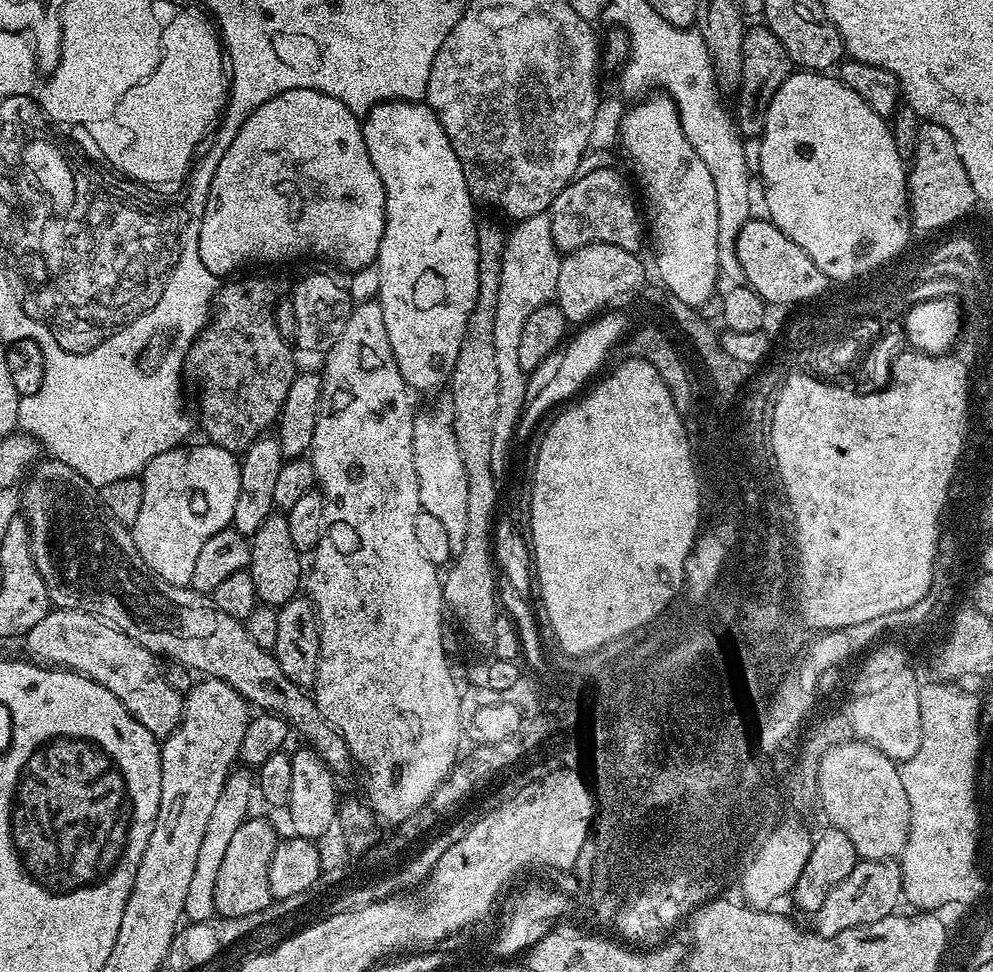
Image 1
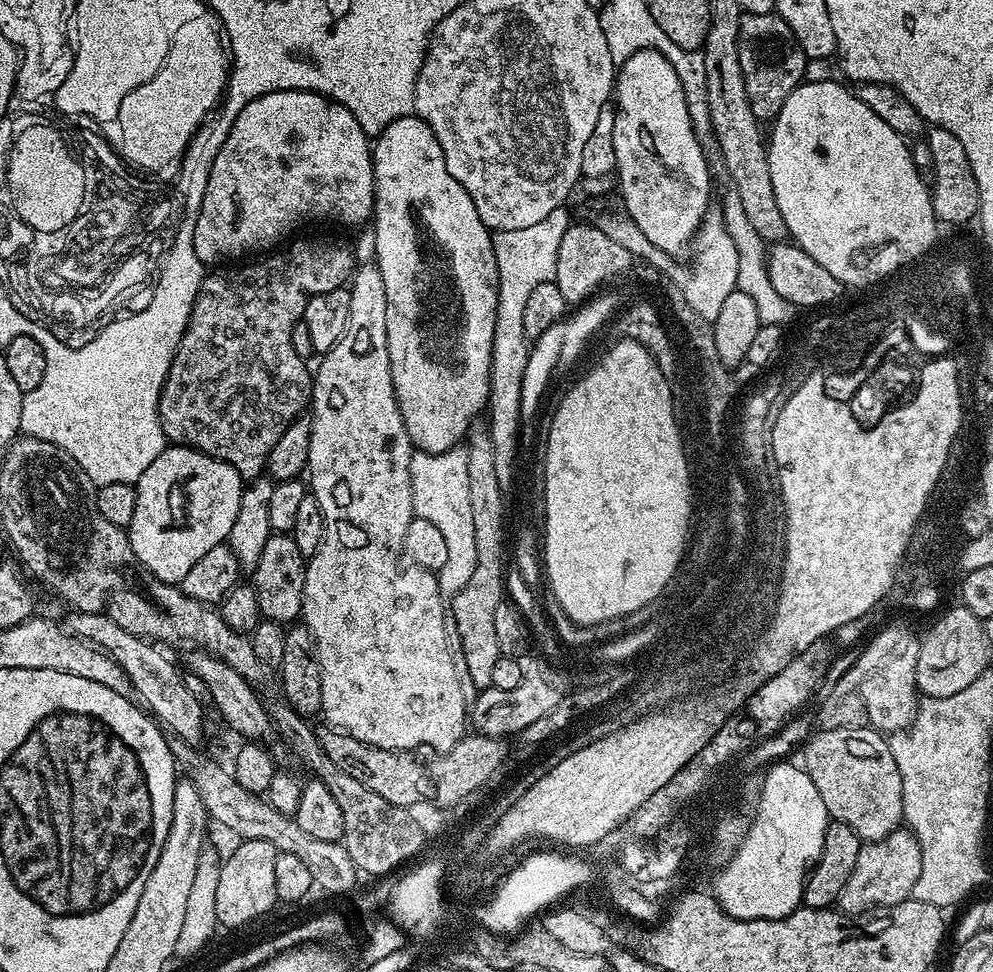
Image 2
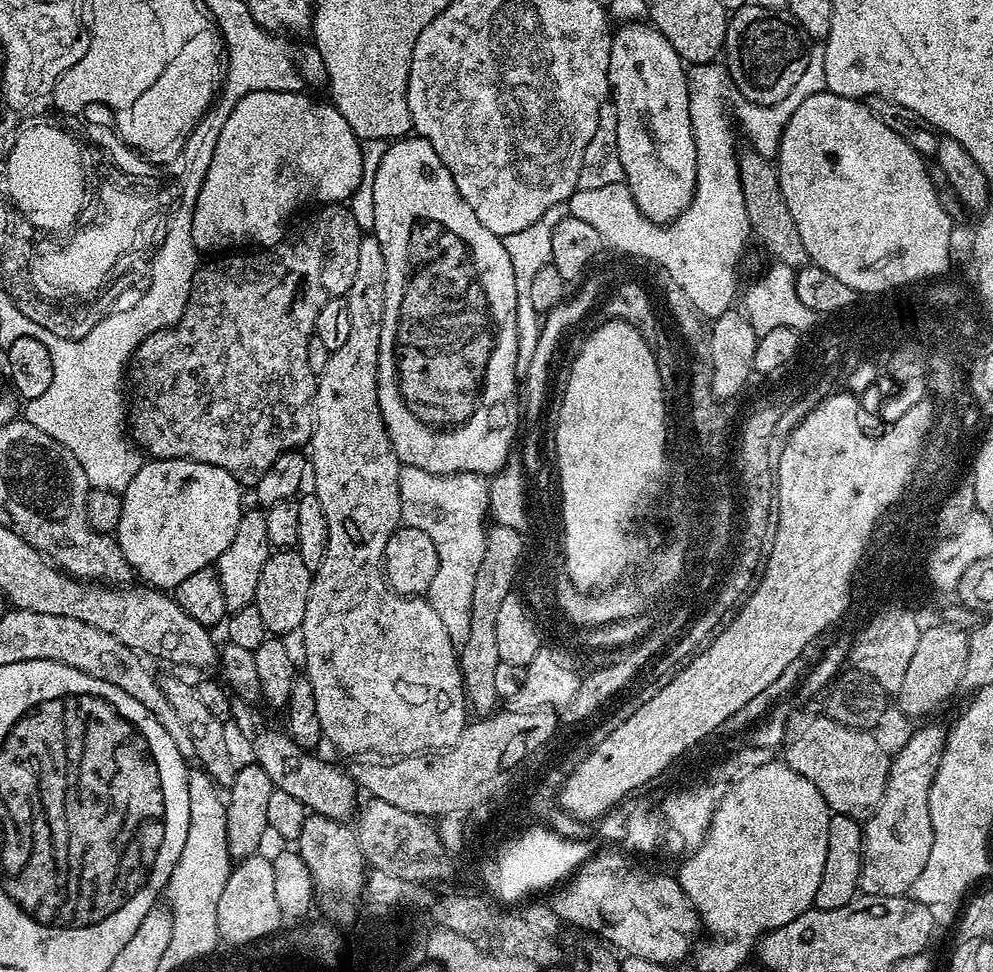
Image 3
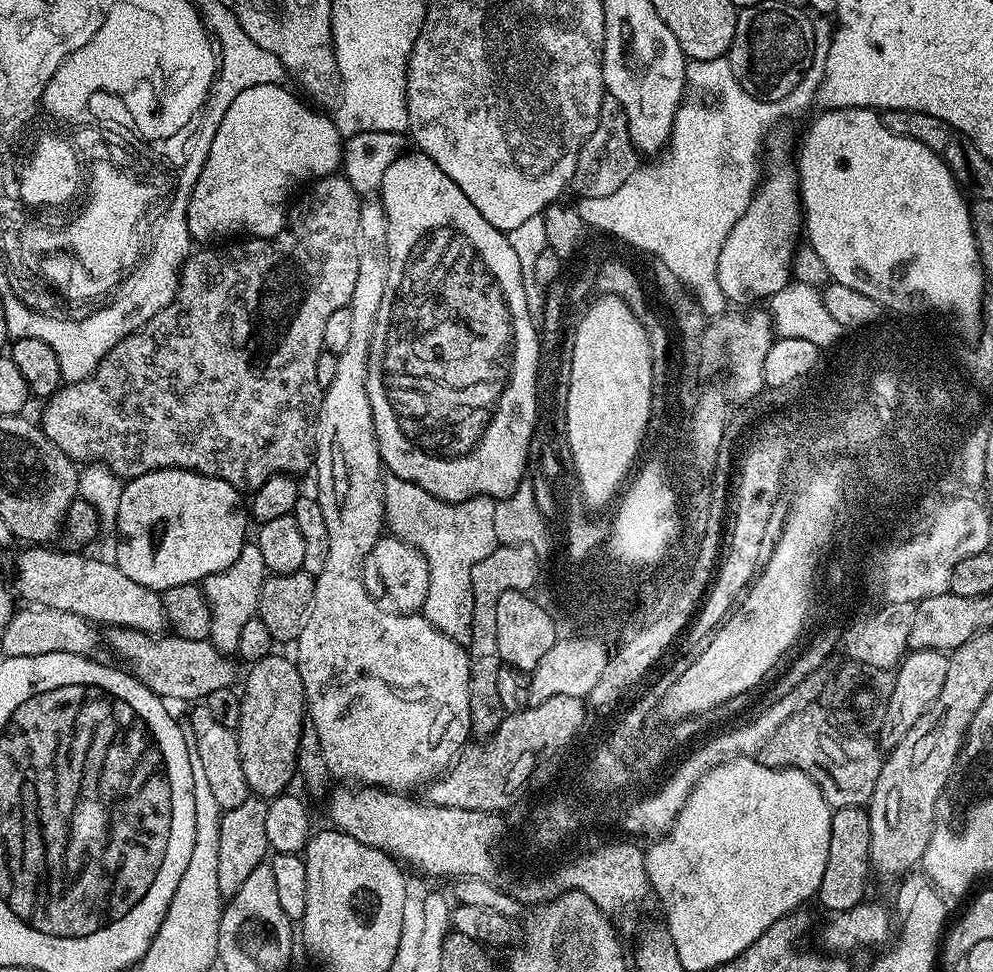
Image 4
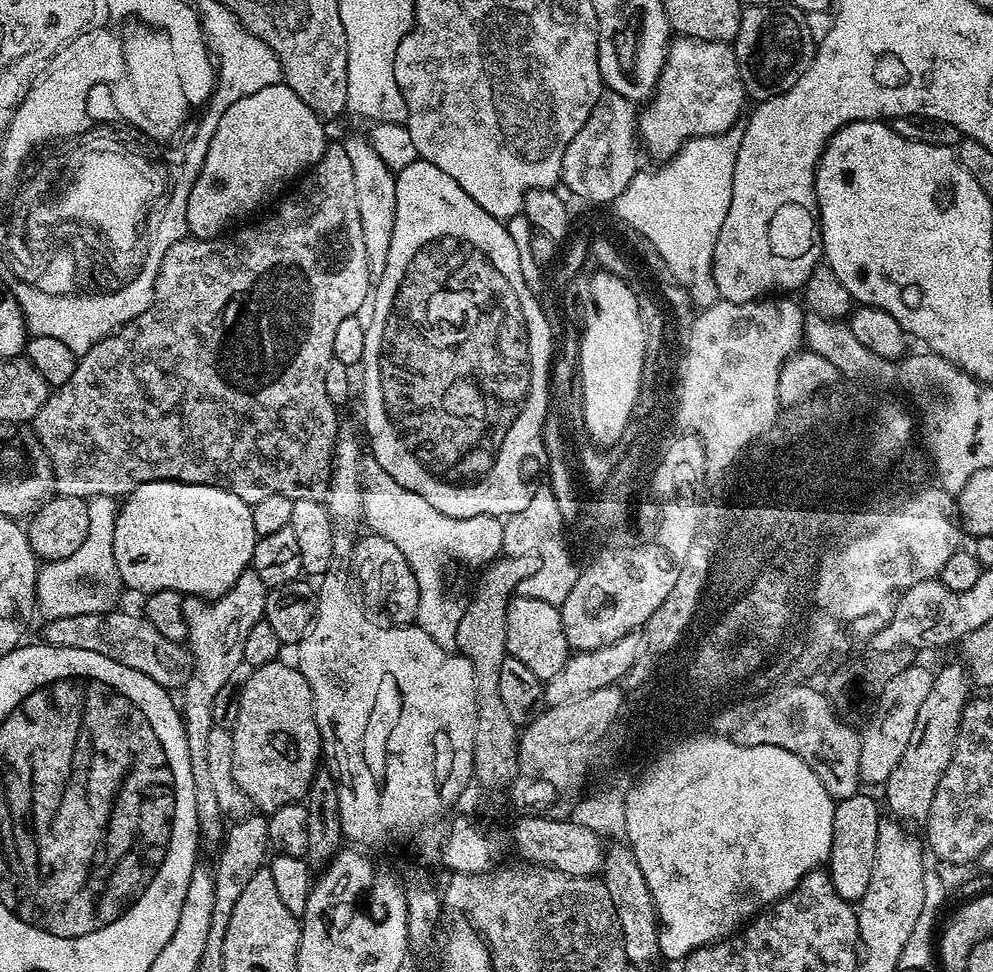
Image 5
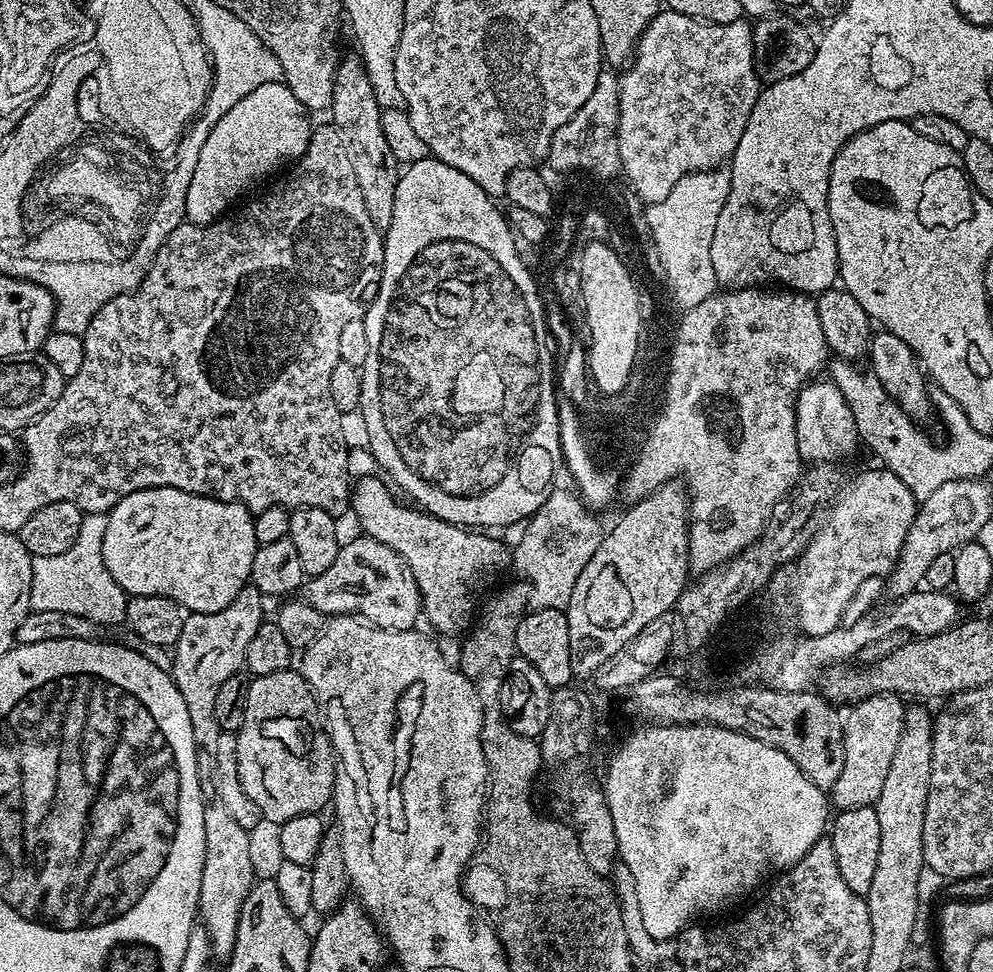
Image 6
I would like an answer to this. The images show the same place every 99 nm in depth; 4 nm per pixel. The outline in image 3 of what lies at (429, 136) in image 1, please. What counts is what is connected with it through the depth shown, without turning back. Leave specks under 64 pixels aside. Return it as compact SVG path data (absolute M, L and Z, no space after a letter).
M412 134L407 138L391 141L385 148L388 149L379 153L381 161L378 163L377 172L374 174L374 226L372 228L376 241L382 246L382 258L386 258L386 302L384 303L384 317L382 318L382 338L378 346L378 362L376 363L380 413L384 419L384 425L388 431L390 442L394 446L396 456L399 458L401 465L409 468L417 468L418 470L426 470L435 476L454 475L457 472L474 472L488 478L493 473L502 470L510 453L513 451L514 447L512 447L512 443L517 443L518 433L522 428L522 388L518 380L516 384L516 368L518 369L518 365L520 364L520 339L518 338L518 318L516 317L518 291L515 290L513 263L510 262L510 256L506 252L503 239L490 234L490 230L486 230L486 226L482 226L482 221L476 217L474 210L470 210L470 205L466 203L466 198L462 198L462 194L458 194L458 186L454 182L450 170L446 170L446 166L442 166L442 158L438 158L438 154L434 154L434 146L430 146L430 142L426 142L420 136Z

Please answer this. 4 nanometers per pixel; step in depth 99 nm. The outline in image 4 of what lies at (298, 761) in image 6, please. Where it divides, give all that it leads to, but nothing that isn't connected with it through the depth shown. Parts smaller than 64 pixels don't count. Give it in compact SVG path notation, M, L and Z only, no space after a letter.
M273 654L249 668L240 698L242 718L234 731L249 789L261 798L271 798L281 795L297 775L296 755L306 723L304 687L295 659Z

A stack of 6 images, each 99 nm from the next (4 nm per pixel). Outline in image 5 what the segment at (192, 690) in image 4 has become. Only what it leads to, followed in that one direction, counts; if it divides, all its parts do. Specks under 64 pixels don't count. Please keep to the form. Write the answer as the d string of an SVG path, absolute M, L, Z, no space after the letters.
M99 612L98 614L74 614L74 618L54 618L45 623L43 643L53 644L55 648L73 648L74 650L94 650L94 654L106 654L106 658L114 658L114 662L122 662L122 666L130 666L130 670L142 670L148 678L154 678L158 686L169 690L180 690L190 675L190 653L184 644L170 642L170 638L158 634L154 626L142 614L136 616L132 612Z

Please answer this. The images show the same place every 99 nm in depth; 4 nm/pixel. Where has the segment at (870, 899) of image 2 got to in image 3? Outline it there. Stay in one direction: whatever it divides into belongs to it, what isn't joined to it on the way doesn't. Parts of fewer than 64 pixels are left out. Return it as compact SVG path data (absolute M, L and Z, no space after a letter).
M928 724L920 728L909 740L900 745L900 751L891 757L888 765L888 781L882 794L882 802L878 802L871 816L863 821L864 857L860 871L860 892L865 896L907 896L918 879L918 874L929 861L930 848L934 843L934 830L930 818L930 790L934 782L943 750L947 746L945 725Z

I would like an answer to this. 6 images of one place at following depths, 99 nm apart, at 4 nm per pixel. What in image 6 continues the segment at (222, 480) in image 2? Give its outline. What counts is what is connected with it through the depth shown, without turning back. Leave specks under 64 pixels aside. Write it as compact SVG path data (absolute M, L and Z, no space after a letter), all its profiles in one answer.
M147 488L122 498L113 506L111 512L107 513L107 517L106 538L102 538L102 558L106 570L110 570L114 582L118 582L118 586L122 586L122 590L127 592L129 596L161 596L162 598L170 598L175 604L179 604L181 609L188 612L217 612L230 606L230 602L234 602L237 594L249 583L254 554L258 545L254 538L253 513L249 512L243 504L222 502L209 496L199 496L173 488Z

